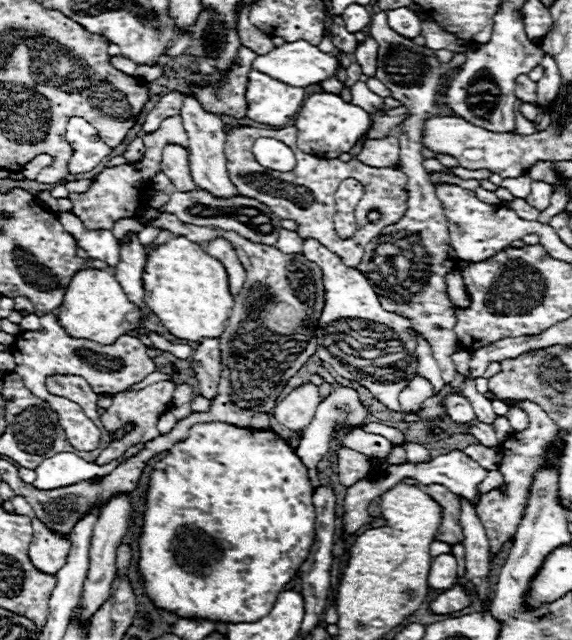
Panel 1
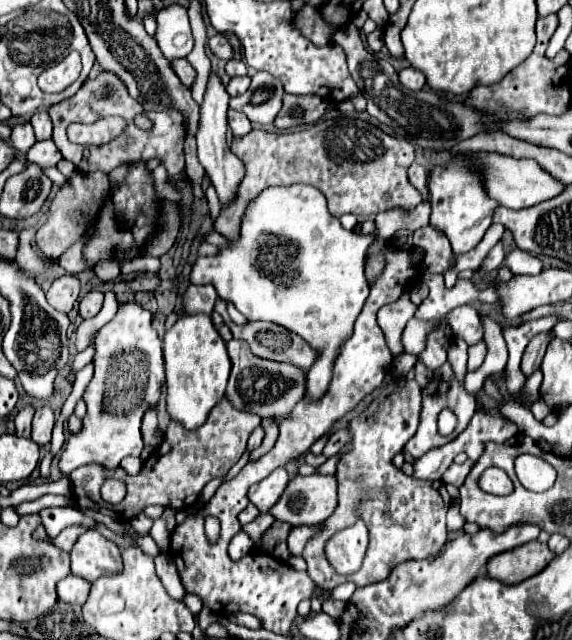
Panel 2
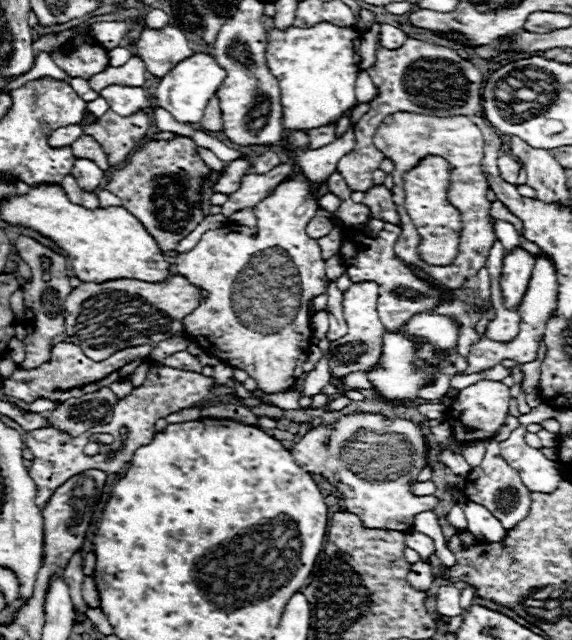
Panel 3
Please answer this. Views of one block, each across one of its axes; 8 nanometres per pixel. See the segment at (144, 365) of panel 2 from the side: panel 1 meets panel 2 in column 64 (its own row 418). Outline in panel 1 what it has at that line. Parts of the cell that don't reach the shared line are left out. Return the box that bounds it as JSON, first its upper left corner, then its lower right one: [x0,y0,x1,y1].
[440,394,474,424]

